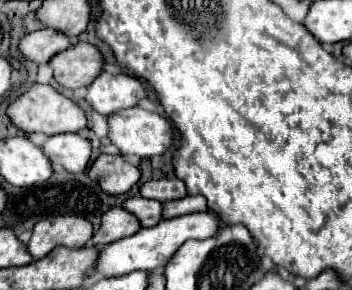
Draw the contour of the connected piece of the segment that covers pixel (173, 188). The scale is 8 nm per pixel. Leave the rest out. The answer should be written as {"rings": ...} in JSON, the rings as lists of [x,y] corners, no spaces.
{"rings":[[[176,177],[148,181],[148,183],[140,185],[140,195],[146,199],[156,199],[156,201],[164,203],[170,199],[186,197],[186,185],[184,185],[184,181],[180,181]]]}

